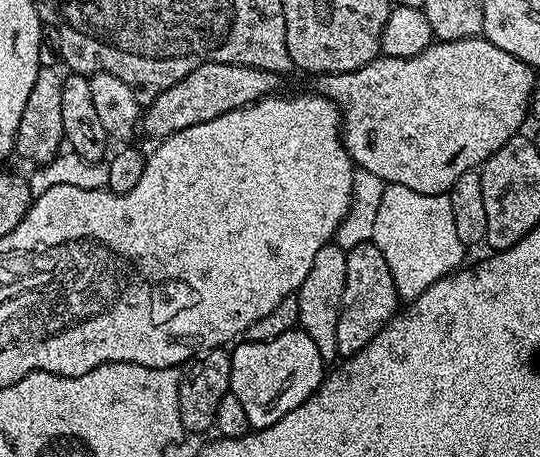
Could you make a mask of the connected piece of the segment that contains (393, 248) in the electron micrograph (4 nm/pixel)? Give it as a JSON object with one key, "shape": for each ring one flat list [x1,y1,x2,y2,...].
{"shape":[[386,184,383,200,379,202,379,212,375,218,373,245,383,251,383,259,387,259,387,267,391,267,391,279,395,279,395,291,402,302,414,301,431,283,449,276,462,268,461,261,467,253,467,246,461,242,455,231,455,214,451,211,451,199,448,193,439,195,423,195,419,191,411,191,411,187]]}

